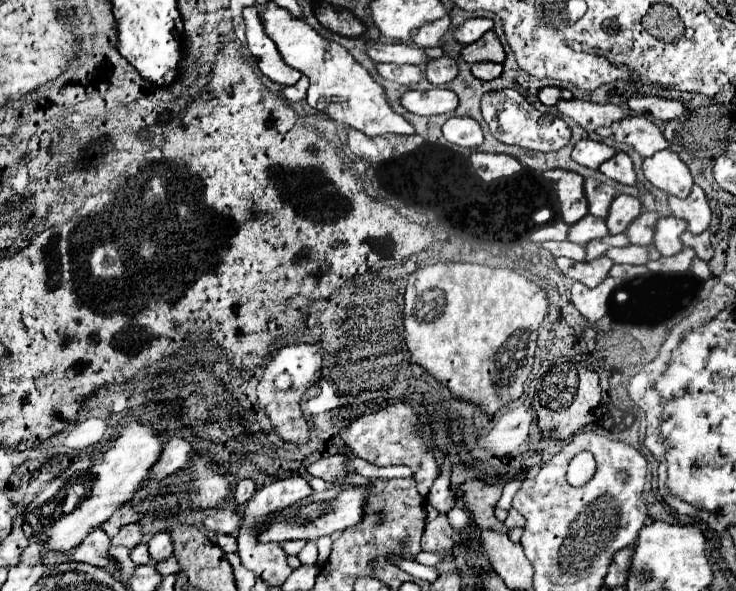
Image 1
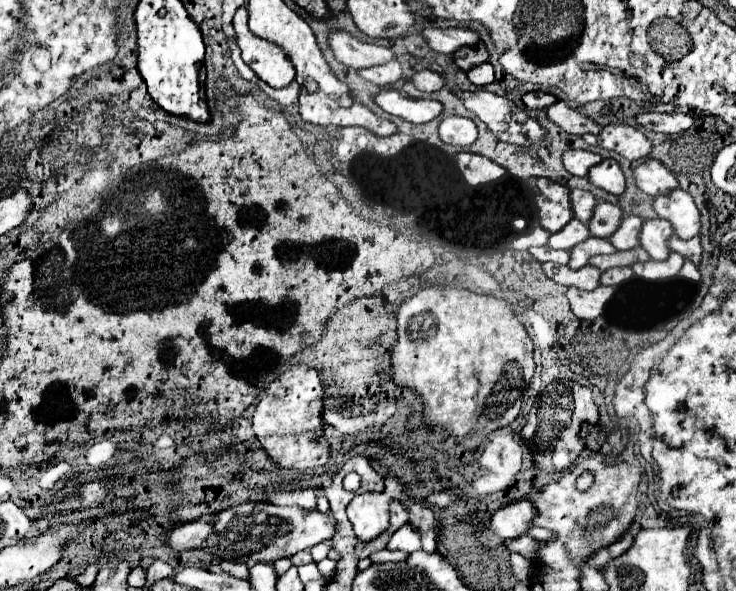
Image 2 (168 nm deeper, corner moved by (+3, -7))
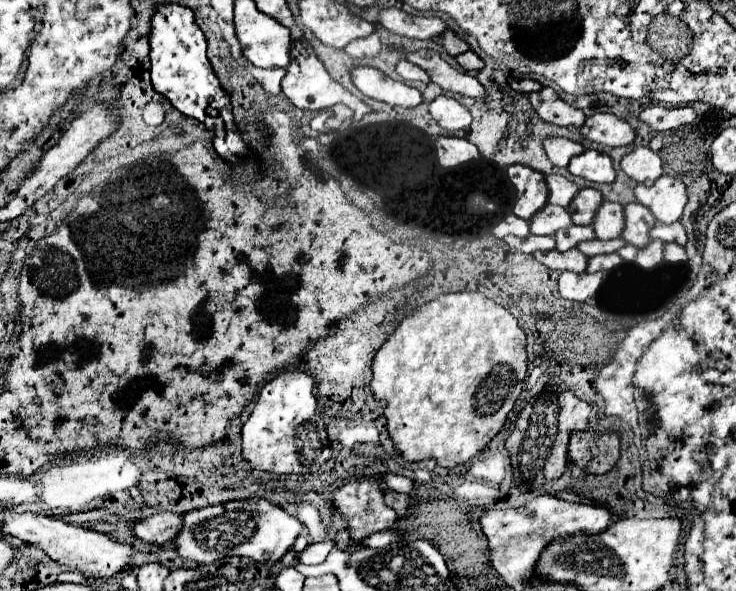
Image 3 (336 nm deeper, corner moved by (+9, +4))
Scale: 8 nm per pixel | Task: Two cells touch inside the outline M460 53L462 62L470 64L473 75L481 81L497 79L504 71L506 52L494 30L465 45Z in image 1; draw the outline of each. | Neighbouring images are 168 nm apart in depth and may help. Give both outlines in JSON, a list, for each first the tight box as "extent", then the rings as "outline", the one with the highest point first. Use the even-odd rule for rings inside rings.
[{"extent":[460,30,506,64],"outline":[[[494,30],[487,31],[477,41],[465,45],[460,53],[462,62],[467,62],[467,64],[479,62],[503,64],[506,59],[505,49]]]},{"extent":[470,62,503,81],"outline":[[[479,62],[470,64],[471,71],[477,79],[481,81],[491,81],[492,79],[497,79],[502,74],[503,64],[493,63],[493,62]]]}]

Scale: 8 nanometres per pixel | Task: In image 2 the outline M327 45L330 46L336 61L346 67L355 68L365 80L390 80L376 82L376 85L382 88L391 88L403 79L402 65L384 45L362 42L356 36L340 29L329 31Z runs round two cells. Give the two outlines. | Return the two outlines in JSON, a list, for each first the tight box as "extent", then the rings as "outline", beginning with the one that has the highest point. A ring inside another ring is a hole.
[{"extent":[327,29,394,71],"outline":[[[340,29],[329,31],[327,45],[330,46],[336,61],[341,62],[346,67],[355,68],[356,71],[394,59],[393,52],[389,48],[385,48],[384,45],[379,46],[369,41],[362,42],[356,36]]]},{"extent":[357,59,403,88],"outline":[[[396,59],[370,68],[361,68],[357,72],[365,80],[390,80],[390,82],[376,82],[376,85],[382,88],[391,88],[403,79],[402,65]]]}]

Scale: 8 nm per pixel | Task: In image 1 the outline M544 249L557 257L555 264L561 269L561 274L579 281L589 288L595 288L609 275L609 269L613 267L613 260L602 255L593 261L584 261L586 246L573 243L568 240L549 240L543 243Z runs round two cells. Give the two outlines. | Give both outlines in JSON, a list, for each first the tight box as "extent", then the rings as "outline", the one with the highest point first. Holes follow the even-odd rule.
[{"extent":[543,240,586,262],"outline":[[[549,240],[543,243],[544,249],[554,255],[554,257],[568,257],[574,261],[581,262],[586,256],[586,246],[573,243],[568,240]]]},{"extent":[555,255,613,288],"outline":[[[602,255],[593,261],[574,261],[568,257],[557,257],[555,264],[561,269],[561,274],[579,281],[589,288],[595,288],[609,275],[609,269],[613,267],[613,260],[606,255]]]}]

